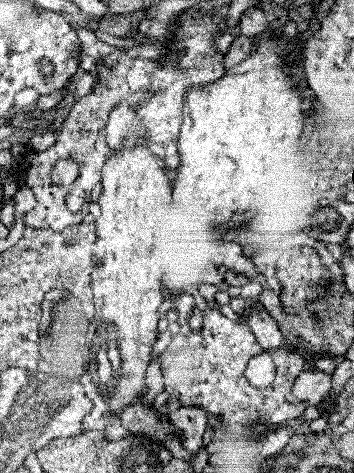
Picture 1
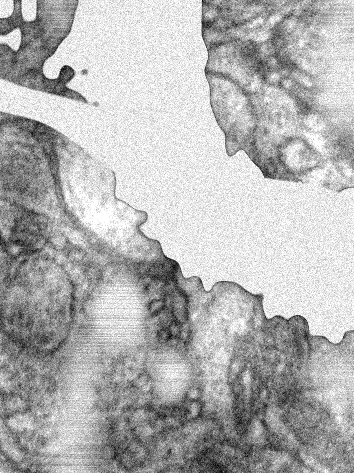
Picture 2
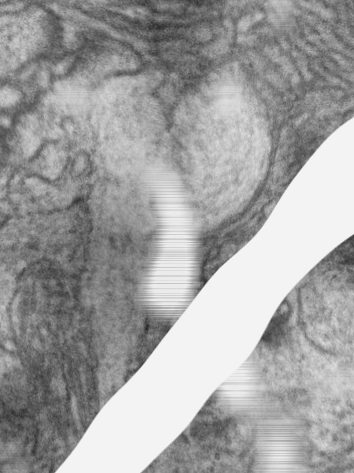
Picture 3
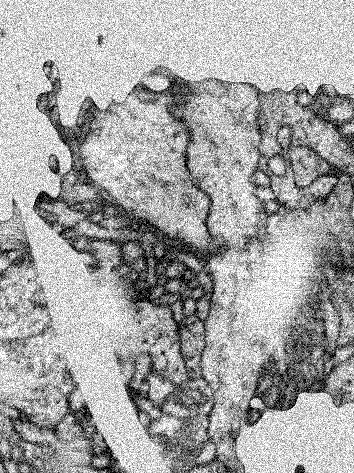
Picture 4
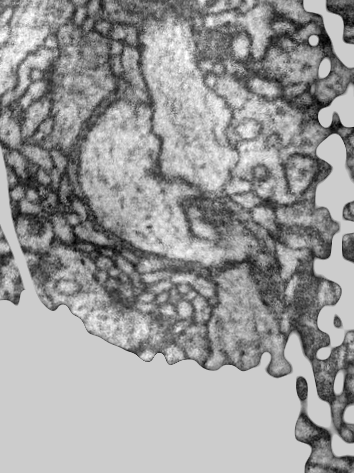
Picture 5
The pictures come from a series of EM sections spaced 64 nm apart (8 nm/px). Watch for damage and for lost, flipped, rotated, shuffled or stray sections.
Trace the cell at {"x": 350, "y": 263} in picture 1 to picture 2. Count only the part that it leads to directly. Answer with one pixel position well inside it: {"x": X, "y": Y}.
{"x": 3, "y": 262}

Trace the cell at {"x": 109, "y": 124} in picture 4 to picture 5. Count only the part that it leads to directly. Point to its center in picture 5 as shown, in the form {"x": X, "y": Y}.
{"x": 119, "y": 157}

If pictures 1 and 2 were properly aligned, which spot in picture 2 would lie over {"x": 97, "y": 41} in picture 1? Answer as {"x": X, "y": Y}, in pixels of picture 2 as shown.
{"x": 262, "y": 26}

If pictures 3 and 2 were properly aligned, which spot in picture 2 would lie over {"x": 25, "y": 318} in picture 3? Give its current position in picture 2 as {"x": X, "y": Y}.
{"x": 295, "y": 357}

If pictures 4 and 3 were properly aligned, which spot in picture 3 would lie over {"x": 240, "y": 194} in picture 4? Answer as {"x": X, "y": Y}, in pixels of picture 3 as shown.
{"x": 118, "y": 190}

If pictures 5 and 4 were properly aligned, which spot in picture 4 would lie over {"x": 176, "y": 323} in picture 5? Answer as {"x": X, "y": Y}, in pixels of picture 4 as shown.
{"x": 176, "y": 322}

